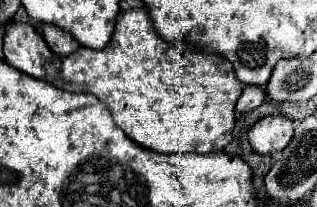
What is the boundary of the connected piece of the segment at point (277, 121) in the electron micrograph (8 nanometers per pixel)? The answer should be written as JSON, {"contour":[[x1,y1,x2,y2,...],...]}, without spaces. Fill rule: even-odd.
{"contour":[[269,115,259,119,247,133,255,153,269,155,283,151,293,137,293,121,285,115]]}

